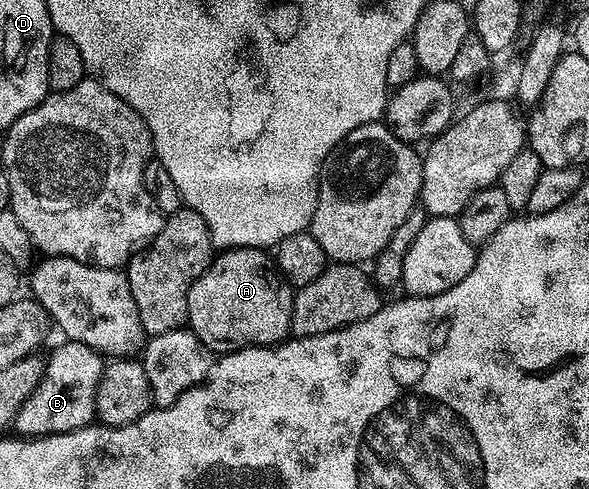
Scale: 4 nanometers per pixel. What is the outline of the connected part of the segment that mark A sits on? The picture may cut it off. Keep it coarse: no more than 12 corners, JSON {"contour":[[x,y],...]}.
{"contour":[[257,247],[220,250],[189,289],[213,353],[291,335],[293,288]]}

